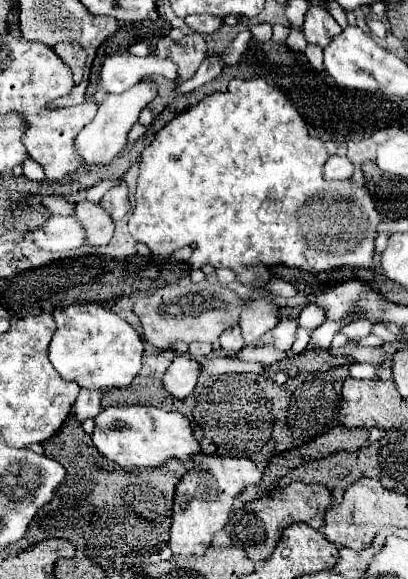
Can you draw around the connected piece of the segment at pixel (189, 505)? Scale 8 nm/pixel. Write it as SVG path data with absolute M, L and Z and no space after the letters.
M197 454L187 470L185 480L177 484L175 506L173 506L173 524L171 524L171 540L169 548L177 556L205 554L211 546L211 538L215 532L223 530L229 522L231 506L235 496L251 484L261 480L261 470L253 460L247 458L221 458L209 454Z

